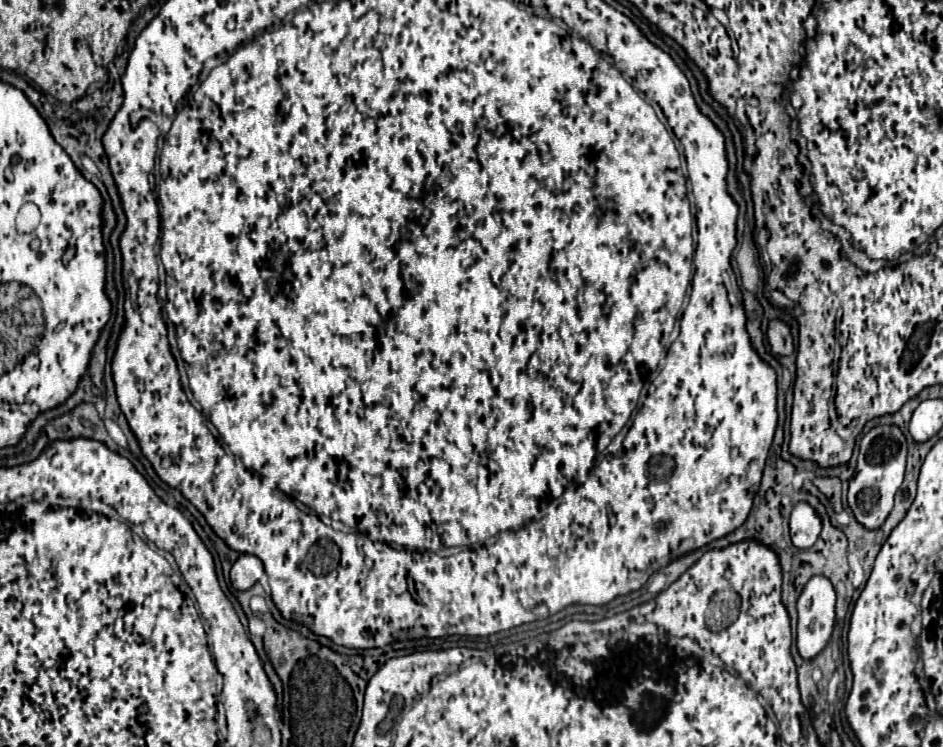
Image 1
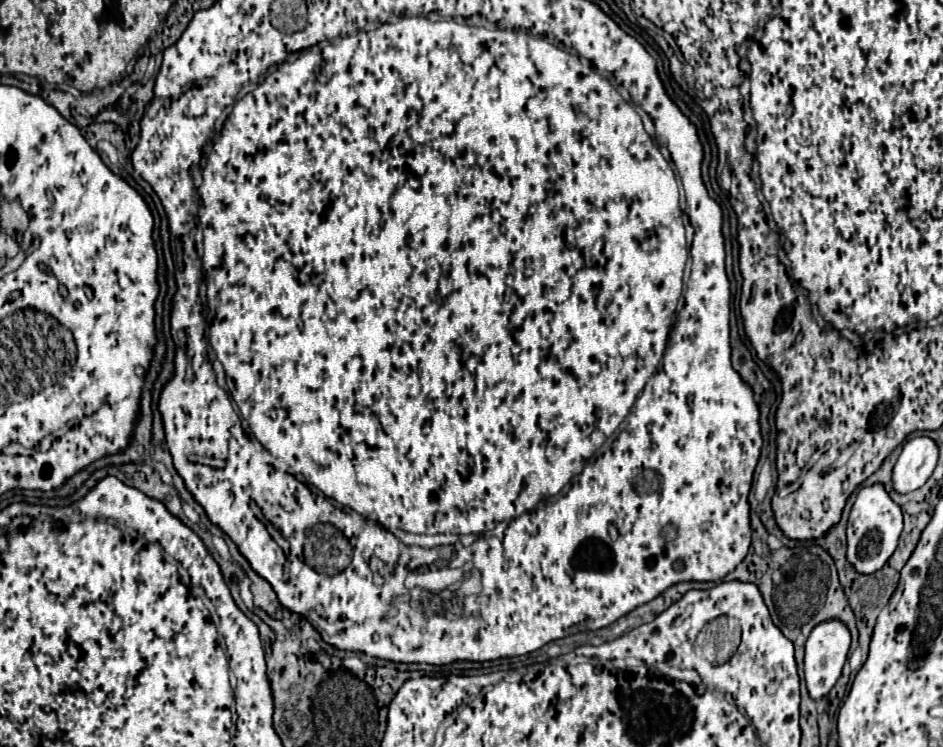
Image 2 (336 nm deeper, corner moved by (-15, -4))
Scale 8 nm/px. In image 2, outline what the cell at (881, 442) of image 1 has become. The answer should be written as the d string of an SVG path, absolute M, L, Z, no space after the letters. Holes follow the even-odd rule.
M882 484L860 488L858 498L852 506L848 530L846 530L846 558L858 574L874 574L880 570L898 546L902 532L902 510L886 494Z

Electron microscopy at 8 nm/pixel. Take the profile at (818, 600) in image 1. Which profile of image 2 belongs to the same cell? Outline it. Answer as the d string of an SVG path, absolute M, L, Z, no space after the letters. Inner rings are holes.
M826 620L826 622L818 624L812 630L812 634L810 634L808 642L806 642L806 658L804 658L804 674L806 676L804 678L806 678L808 694L810 694L810 698L814 702L824 698L834 688L836 680L842 674L848 648L850 648L850 632L848 632L848 628L842 622Z

